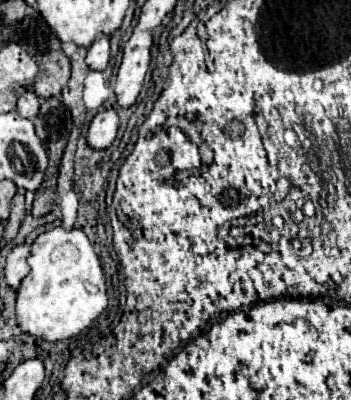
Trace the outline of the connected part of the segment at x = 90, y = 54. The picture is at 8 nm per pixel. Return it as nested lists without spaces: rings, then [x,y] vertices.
[[[99,34],[99,36],[95,38],[95,42],[89,46],[85,62],[87,62],[87,66],[89,66],[91,70],[99,70],[99,72],[103,72],[103,70],[107,68],[107,64],[109,64],[109,54],[111,54],[111,48],[109,48],[109,36]]]

